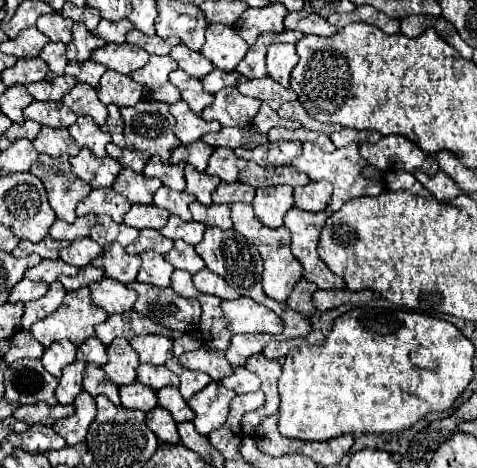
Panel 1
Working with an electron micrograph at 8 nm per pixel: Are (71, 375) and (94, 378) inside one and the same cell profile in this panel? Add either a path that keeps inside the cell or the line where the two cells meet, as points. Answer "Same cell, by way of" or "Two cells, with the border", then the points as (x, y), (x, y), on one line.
Two cells, with the border (83, 391), (82, 382), (87, 363)

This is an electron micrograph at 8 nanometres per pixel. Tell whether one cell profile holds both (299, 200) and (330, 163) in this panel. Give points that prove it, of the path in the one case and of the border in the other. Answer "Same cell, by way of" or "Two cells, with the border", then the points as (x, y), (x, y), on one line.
Two cells, with the border (311, 181), (327, 180), (333, 186), (333, 192), (331, 195), (330, 203), (327, 207), (327, 211)

